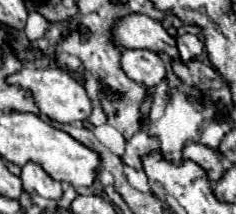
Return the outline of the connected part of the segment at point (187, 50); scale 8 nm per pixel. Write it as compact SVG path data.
M185 33L177 38L179 57L181 57L183 61L195 59L203 52L203 46L204 44L201 39L191 33Z

